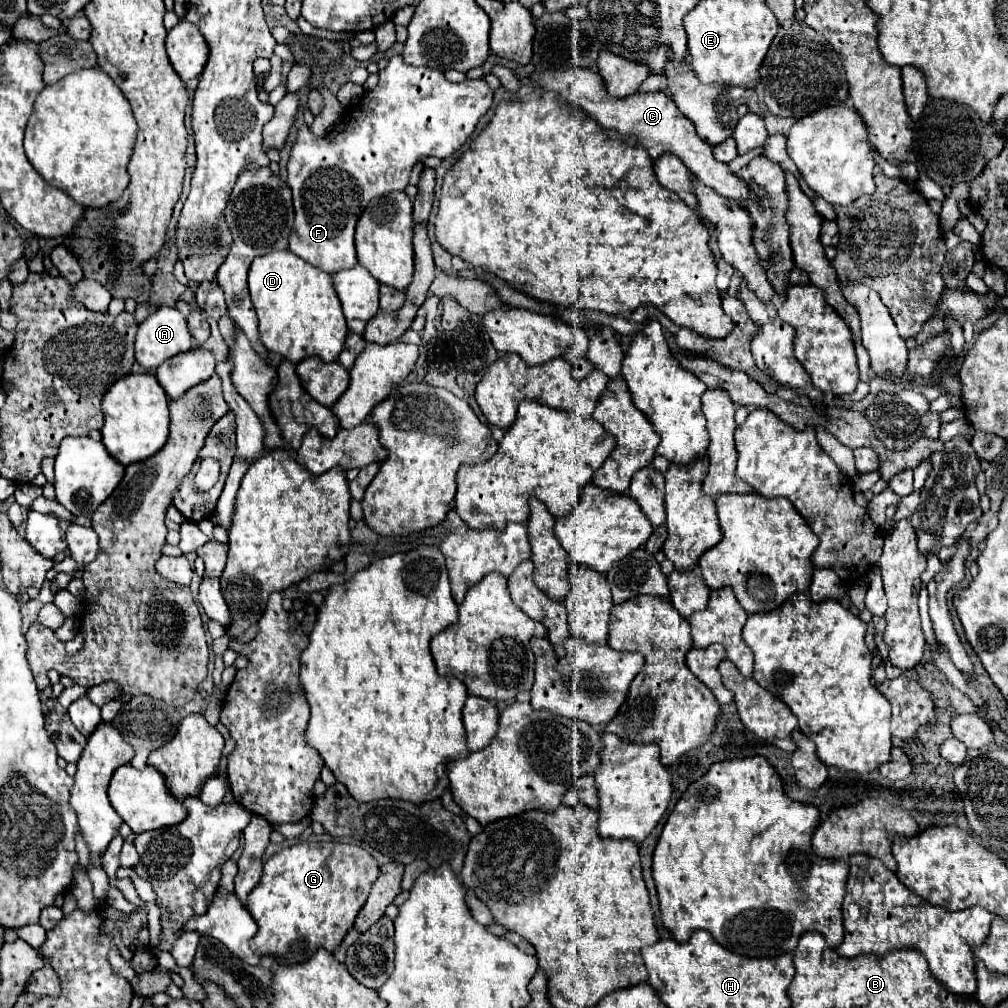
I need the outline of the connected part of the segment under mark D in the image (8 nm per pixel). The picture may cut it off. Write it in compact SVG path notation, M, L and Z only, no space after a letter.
M277 249L251 263L249 293L259 319L259 337L269 351L293 363L313 355L323 361L335 361L339 357L349 329L329 273L311 267L311 263L289 249Z

